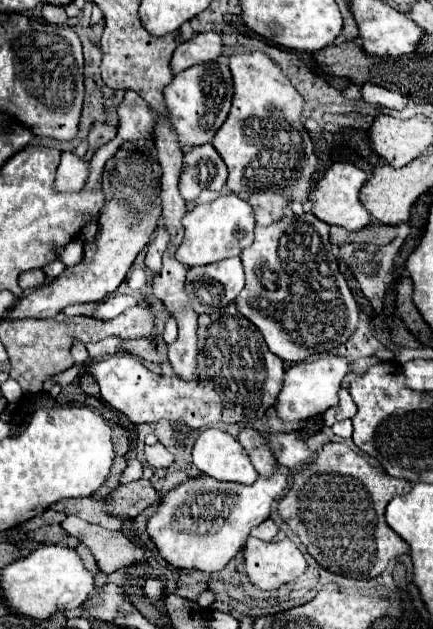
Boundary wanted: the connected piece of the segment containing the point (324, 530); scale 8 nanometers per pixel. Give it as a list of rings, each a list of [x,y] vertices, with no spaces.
[[[327,442],[317,450],[313,462],[305,464],[301,472],[295,472],[293,484],[279,500],[277,512],[283,522],[301,538],[301,542],[307,546],[307,552],[319,562],[319,566],[347,578],[369,580],[379,576],[387,568],[389,560],[409,552],[407,542],[385,524],[385,504],[393,496],[405,492],[409,492],[407,480],[391,478],[381,468],[373,468],[363,456],[355,454],[343,442]]]

